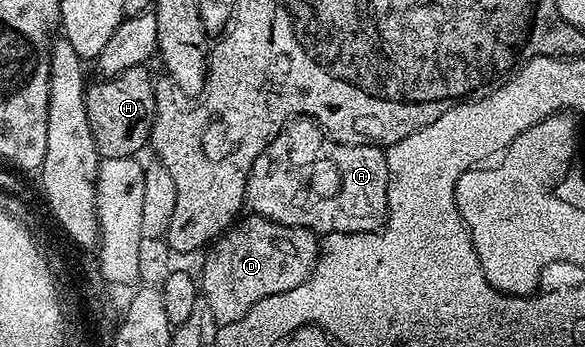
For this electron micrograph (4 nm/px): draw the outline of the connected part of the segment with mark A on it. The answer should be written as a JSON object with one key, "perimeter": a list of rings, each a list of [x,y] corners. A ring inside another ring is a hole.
{"perimeter":[[[297,117],[287,123],[284,124],[284,128],[276,134],[274,137],[274,141],[271,143],[267,149],[264,150],[262,161],[254,164],[252,167],[252,174],[248,180],[248,194],[246,196],[246,203],[249,208],[257,215],[263,215],[266,219],[276,219],[278,215],[279,222],[285,223],[288,227],[305,227],[306,229],[310,229],[311,231],[315,231],[317,233],[323,233],[324,235],[329,235],[330,233],[334,233],[337,231],[338,233],[362,233],[363,231],[378,231],[381,227],[384,226],[384,220],[388,218],[388,156],[385,154],[381,148],[370,144],[370,143],[339,143],[337,139],[332,138],[331,135],[327,134],[323,127],[320,126],[319,123],[307,118],[307,117]]]}

